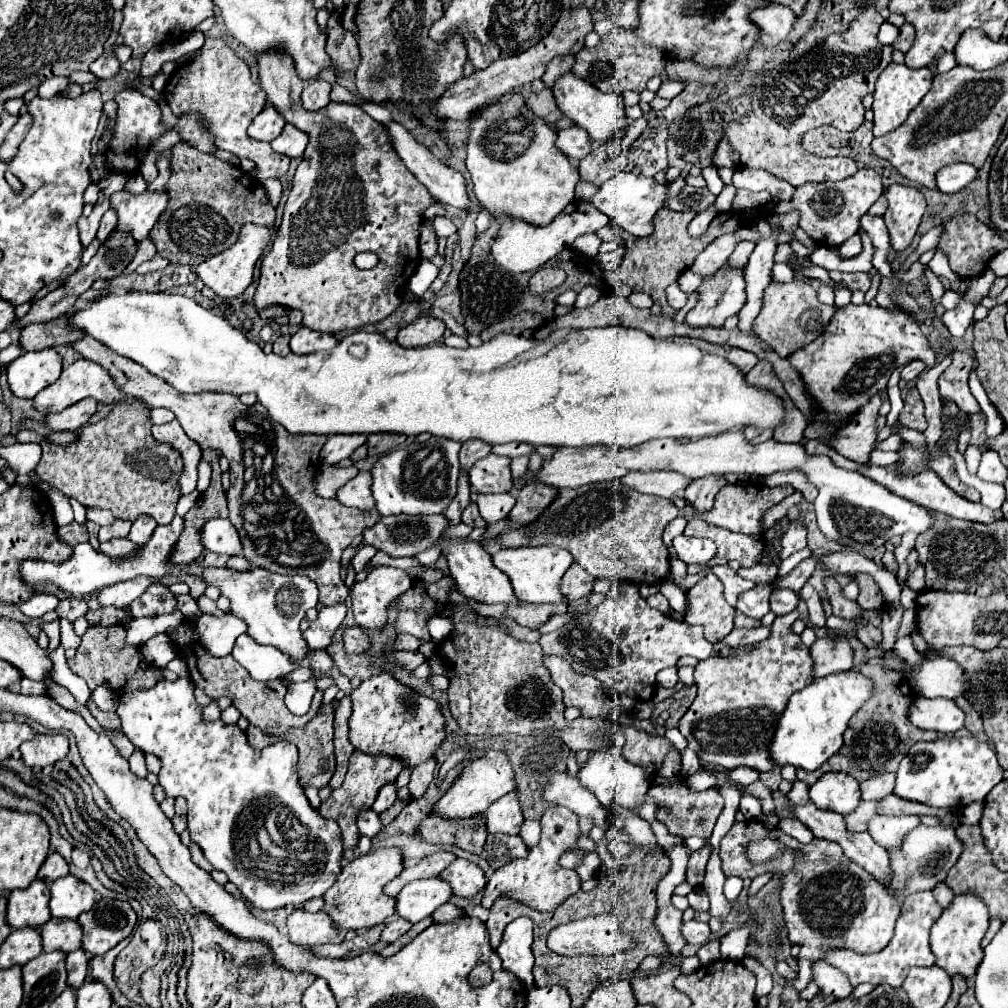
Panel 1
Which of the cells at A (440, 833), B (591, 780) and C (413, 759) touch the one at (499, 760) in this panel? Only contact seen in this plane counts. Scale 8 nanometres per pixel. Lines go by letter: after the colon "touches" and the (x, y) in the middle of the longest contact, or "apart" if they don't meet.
A: touches (456, 818)
B: apart
C: apart

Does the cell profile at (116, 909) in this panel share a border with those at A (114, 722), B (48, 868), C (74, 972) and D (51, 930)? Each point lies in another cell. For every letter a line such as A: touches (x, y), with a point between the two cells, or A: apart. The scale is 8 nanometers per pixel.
A: apart
B: apart
C: touches (85, 951)
D: touches (82, 931)

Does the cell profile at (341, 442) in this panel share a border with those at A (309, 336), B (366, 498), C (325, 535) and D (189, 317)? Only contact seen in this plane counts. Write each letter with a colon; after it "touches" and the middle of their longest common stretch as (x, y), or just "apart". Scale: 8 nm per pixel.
A: apart
B: apart
C: touches (321, 450)
D: touches (346, 434)

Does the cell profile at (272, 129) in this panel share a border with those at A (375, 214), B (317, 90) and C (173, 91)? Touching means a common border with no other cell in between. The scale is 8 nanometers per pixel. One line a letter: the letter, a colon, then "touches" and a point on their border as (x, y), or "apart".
A: touches (278, 112)
B: apart
C: touches (250, 123)

